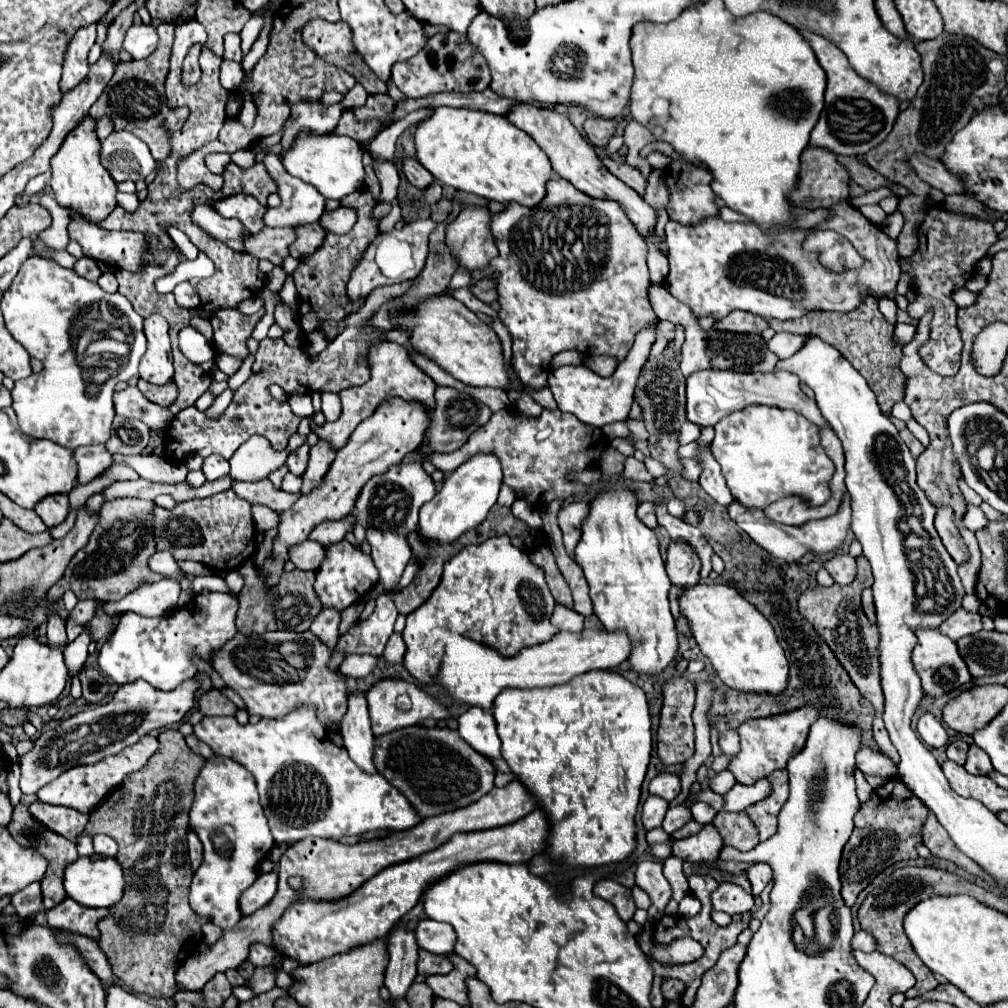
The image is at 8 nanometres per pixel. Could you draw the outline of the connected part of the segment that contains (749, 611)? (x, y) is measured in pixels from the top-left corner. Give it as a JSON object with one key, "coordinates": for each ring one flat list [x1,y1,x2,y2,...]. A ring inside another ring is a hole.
{"coordinates":[[696,584,682,588,680,614,686,616,702,654,716,668,718,678,736,690,778,694,786,688,788,660,770,622,728,584]]}

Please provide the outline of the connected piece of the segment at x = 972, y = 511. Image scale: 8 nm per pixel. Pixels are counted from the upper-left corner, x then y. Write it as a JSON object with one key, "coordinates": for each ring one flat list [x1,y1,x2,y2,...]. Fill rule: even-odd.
{"coordinates":[[966,504,966,512,964,512,964,526,968,530,980,530,986,524,986,516,982,514,982,510,974,504]]}

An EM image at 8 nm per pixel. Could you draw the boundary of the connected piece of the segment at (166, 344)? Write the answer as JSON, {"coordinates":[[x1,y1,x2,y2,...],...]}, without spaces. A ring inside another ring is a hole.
{"coordinates":[[152,314,144,318,144,334,148,338,148,350,140,360,140,378,150,384,166,384,174,374,168,322,160,314]]}

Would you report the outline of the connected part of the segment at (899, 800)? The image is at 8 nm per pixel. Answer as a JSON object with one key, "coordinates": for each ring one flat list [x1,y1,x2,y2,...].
{"coordinates":[[890,778,886,784,876,788,864,804,860,804,858,814,854,816,854,832,844,846,840,862,840,880,842,880,842,898,852,906,874,874,880,874,886,864,900,860,916,860,916,846,922,844,922,826,930,810,916,798,916,794,898,778]]}

